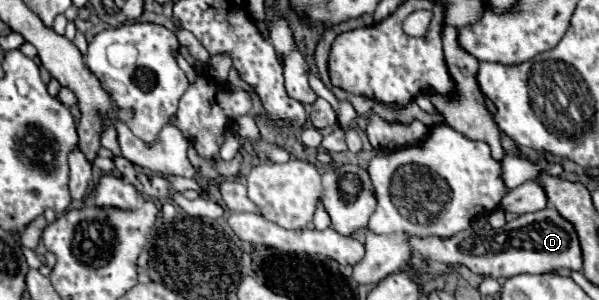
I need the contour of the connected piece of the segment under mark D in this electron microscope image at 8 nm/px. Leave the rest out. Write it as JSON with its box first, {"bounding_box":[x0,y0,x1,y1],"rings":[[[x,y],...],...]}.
{"bounding_box":[410,208,582,278],"rings":[[[544,208],[544,210],[532,212],[532,214],[520,214],[514,220],[506,222],[506,226],[500,228],[500,230],[494,230],[494,228],[486,226],[482,230],[464,230],[464,232],[448,238],[448,240],[412,238],[410,244],[414,246],[414,250],[422,258],[432,258],[432,260],[438,260],[438,262],[444,262],[444,264],[450,264],[450,266],[464,264],[472,272],[482,274],[482,276],[492,276],[492,278],[500,278],[500,276],[502,278],[512,278],[512,276],[518,276],[518,274],[546,274],[546,272],[554,272],[554,270],[582,272],[582,250],[580,250],[576,230],[554,208]]]}

